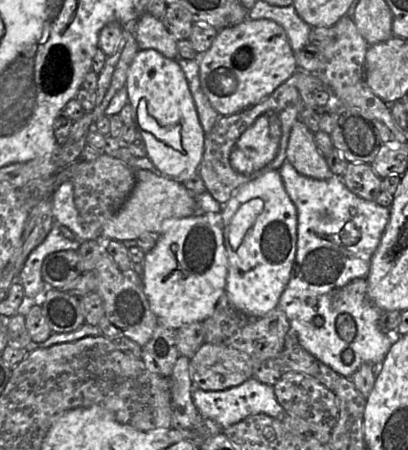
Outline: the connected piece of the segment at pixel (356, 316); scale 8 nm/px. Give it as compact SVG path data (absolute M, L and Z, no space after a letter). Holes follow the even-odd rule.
M285 161L278 171L282 178L285 190L297 210L297 243L291 275L286 288L279 298L277 308L281 309L286 314L290 329L295 331L300 345L315 358L329 366L338 375L350 378L351 375L365 363L372 364L378 369L378 366L389 351L392 341L387 334L379 329L378 320L382 311L378 309L369 298L366 277L370 269L371 258L380 243L381 237L389 221L390 209L379 206L375 201L367 201L358 197L345 186L340 177L332 176L327 180L313 179L299 174L288 161ZM347 349L351 349L354 354L353 361L350 364L346 364L342 360L342 353Z

